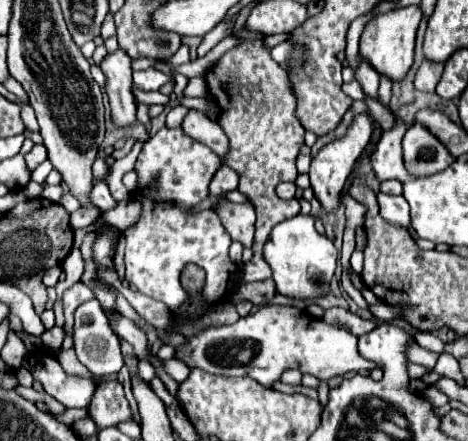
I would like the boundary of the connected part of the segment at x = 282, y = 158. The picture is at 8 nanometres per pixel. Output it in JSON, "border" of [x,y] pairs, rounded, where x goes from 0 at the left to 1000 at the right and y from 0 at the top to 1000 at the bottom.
{"border":[[[517,59],[500,86],[509,100],[466,132],[453,154],[440,163],[444,209],[470,245],[466,281],[487,308],[491,336],[483,354],[470,358],[470,372],[500,381],[513,399],[513,435],[530,440],[534,458],[547,472],[547,535],[543,535],[543,585],[517,603],[517,639],[568,635],[581,626],[577,603],[560,585],[560,553],[585,517],[585,508],[632,490],[641,481],[637,454],[603,454],[590,440],[598,413],[628,413],[632,354],[650,322],[650,290],[632,263],[628,200],[607,150],[598,150],[568,104],[568,82],[560,73],[538,73]]]}

